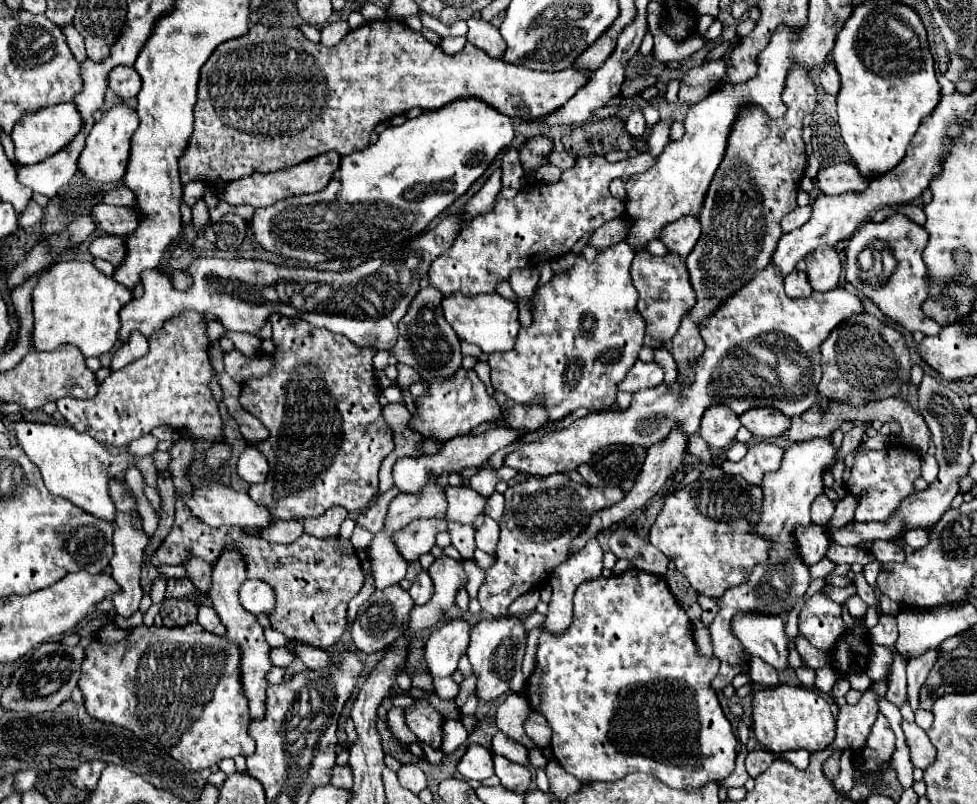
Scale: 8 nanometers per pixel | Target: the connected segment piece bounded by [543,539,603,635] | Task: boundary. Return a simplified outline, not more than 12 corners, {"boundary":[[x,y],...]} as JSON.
{"boundary":[[597,539],[549,577],[553,597],[543,627],[563,635],[573,621],[575,589],[597,579],[603,549]]}

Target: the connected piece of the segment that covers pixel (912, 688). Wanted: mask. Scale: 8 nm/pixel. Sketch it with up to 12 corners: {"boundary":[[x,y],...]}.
{"boundary":[[939,647],[907,661],[907,697],[919,707],[919,689],[939,657]]}

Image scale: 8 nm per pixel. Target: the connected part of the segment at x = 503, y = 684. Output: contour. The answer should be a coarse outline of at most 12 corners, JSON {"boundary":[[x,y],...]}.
{"boundary":[[519,617],[481,619],[467,657],[477,697],[525,687]]}

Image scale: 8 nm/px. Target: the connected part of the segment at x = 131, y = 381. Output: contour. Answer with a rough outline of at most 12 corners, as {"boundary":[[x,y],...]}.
{"boundary":[[173,317],[93,399],[57,411],[123,447],[159,425],[223,441],[207,323]]}

